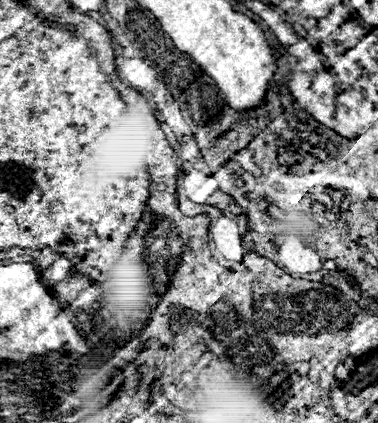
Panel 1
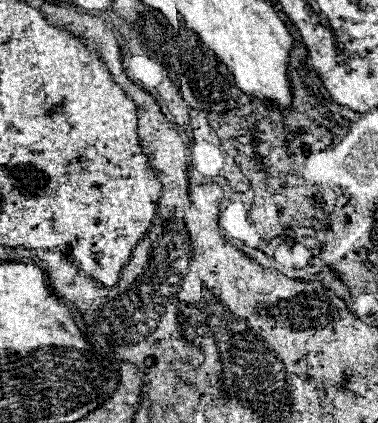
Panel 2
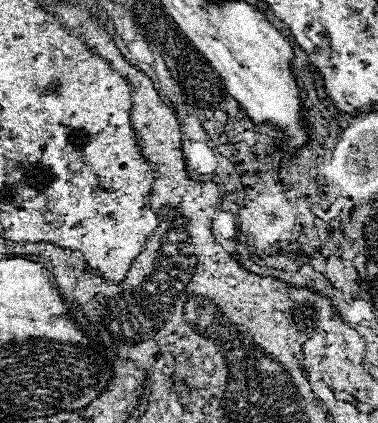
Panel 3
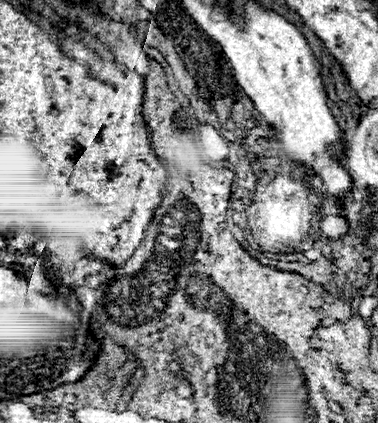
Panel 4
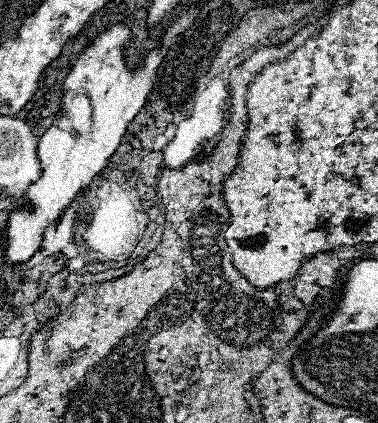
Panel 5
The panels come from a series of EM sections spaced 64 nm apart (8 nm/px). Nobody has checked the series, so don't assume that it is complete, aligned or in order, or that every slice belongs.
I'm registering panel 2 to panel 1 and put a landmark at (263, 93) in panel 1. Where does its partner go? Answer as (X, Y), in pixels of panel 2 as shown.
(271, 69)

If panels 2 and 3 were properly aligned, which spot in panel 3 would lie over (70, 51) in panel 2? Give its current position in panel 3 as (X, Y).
(63, 33)

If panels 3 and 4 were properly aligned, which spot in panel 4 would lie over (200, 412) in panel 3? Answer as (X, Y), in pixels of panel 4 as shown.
(199, 392)

